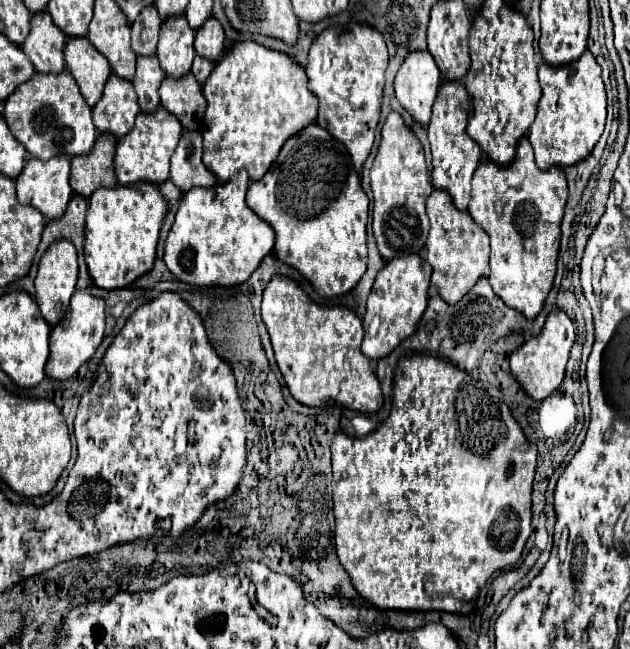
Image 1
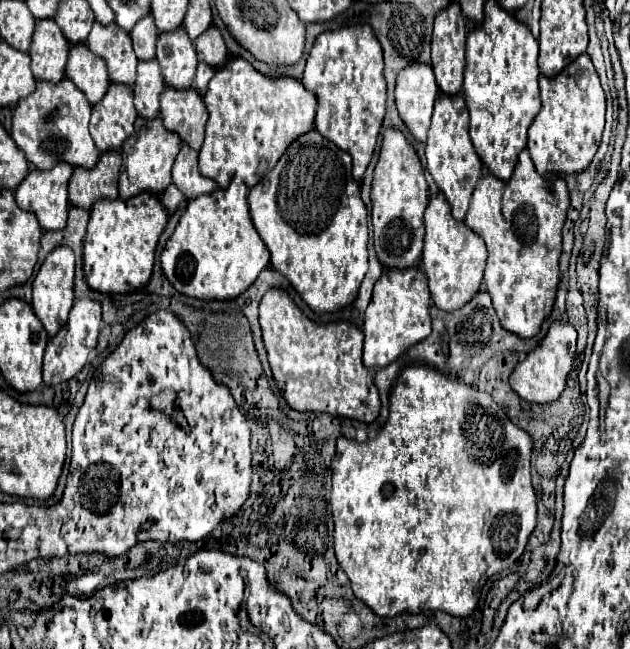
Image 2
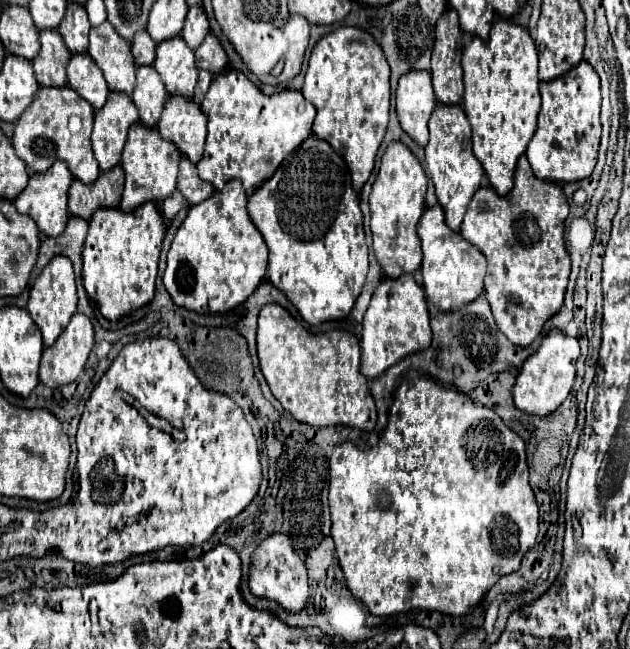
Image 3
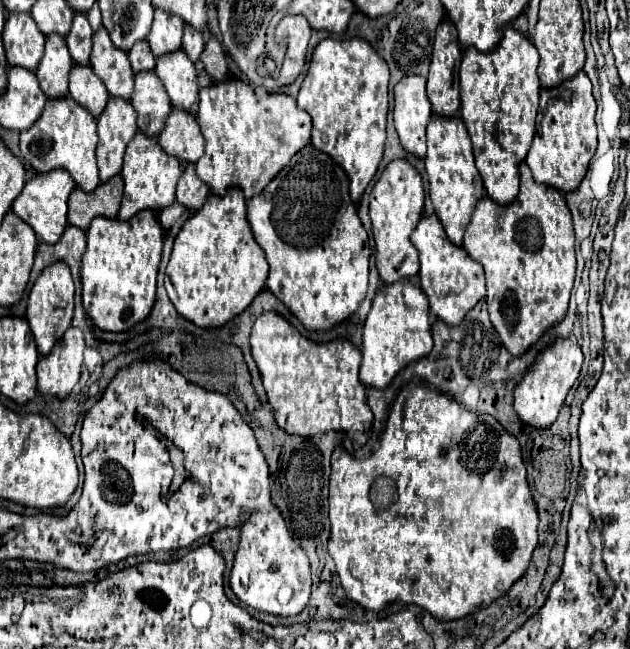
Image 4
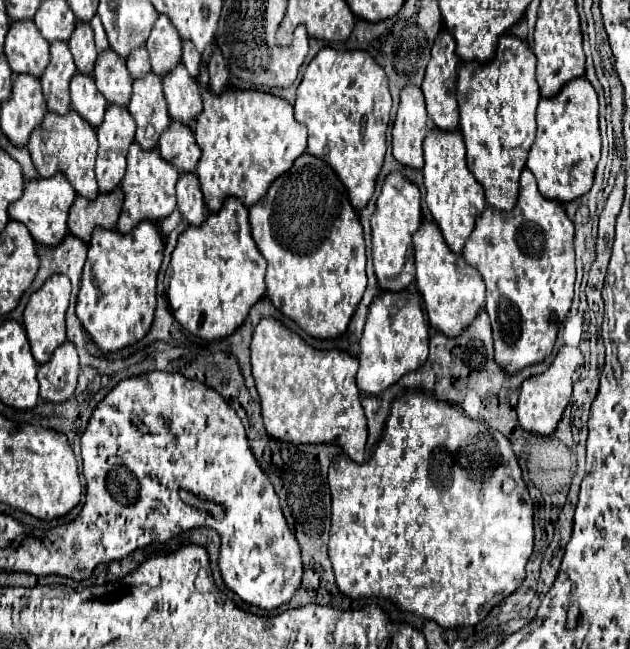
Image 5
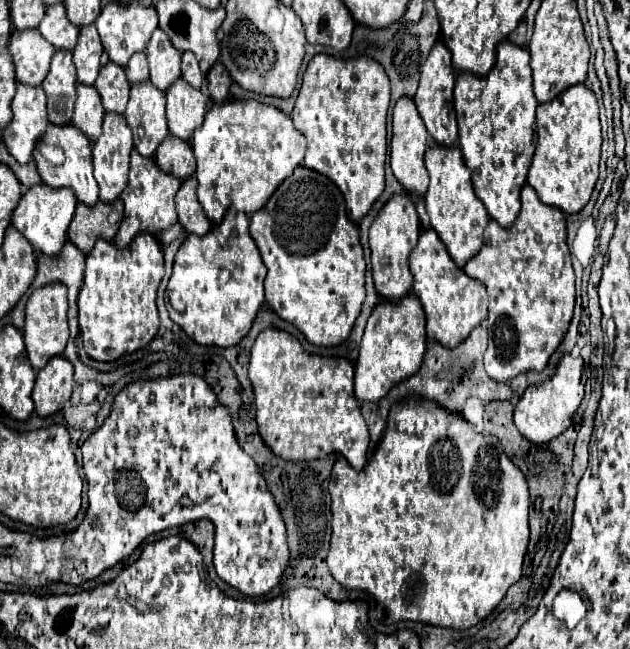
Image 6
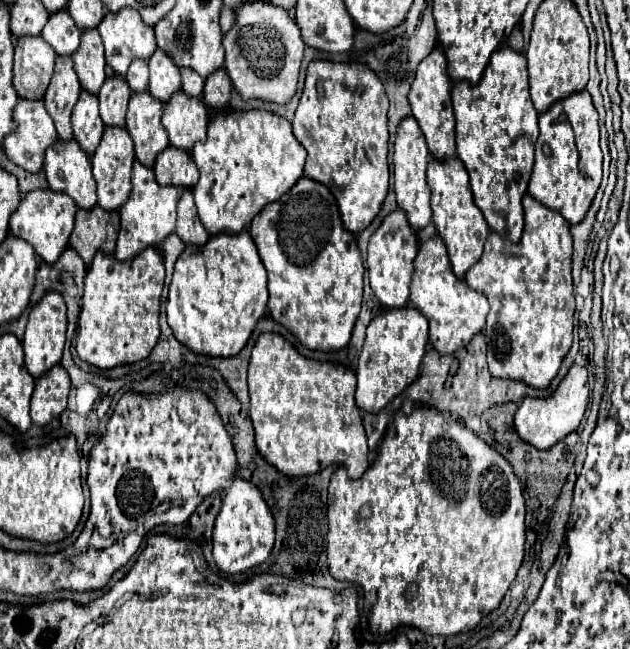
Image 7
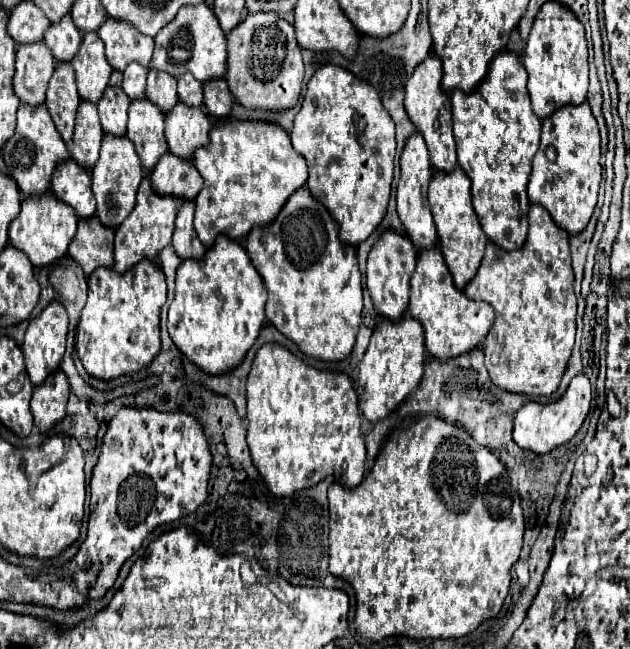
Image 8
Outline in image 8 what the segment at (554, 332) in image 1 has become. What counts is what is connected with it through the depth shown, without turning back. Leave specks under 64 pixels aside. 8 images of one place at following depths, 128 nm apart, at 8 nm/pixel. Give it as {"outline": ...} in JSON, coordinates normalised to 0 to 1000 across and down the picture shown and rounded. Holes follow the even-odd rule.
{"outline":[[[914,576],[908,589],[902,592],[902,601],[883,619],[870,619],[870,622],[838,619],[819,635],[816,681],[832,693],[844,693],[857,700],[873,696],[889,684],[898,684],[927,653],[937,632],[937,616],[940,616],[940,598],[937,598],[933,582],[927,576]]]}

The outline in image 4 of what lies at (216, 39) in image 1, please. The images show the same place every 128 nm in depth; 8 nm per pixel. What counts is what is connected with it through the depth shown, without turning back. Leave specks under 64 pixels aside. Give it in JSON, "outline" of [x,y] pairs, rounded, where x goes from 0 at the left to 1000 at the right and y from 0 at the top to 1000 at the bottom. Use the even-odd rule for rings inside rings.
{"outline":[[[333,55],[327,62],[327,71],[324,71],[324,80],[321,80],[317,96],[324,99],[327,111],[333,114],[333,120],[340,126],[352,126],[359,120],[359,89],[356,89],[356,77],[352,77],[352,68],[340,55]]]}

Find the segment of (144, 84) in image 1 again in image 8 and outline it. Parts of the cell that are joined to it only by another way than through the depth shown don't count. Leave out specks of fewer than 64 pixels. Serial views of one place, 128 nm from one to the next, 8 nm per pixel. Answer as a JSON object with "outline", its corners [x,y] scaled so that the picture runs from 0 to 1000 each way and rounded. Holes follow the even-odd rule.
{"outline":[[[235,151],[210,154],[200,210],[216,225],[216,234],[232,262],[241,262],[251,243],[267,234],[260,213],[260,173]]]}

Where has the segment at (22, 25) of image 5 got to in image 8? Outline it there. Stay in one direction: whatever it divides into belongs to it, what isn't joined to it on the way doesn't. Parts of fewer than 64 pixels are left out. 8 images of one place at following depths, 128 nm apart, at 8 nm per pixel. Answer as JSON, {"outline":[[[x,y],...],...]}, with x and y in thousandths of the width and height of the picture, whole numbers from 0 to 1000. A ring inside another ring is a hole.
{"outline":[[[67,62],[29,71],[22,142],[32,157],[48,163],[70,160],[86,102],[86,83]]]}

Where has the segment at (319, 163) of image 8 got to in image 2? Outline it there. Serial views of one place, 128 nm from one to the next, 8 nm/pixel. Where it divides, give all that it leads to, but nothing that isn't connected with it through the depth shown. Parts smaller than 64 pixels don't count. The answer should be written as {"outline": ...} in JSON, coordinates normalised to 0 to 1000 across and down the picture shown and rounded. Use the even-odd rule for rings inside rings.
{"outline":[[[581,37],[511,49],[489,83],[479,129],[505,151],[498,197],[559,240],[559,271],[571,280],[590,247],[613,169],[606,71]]]}

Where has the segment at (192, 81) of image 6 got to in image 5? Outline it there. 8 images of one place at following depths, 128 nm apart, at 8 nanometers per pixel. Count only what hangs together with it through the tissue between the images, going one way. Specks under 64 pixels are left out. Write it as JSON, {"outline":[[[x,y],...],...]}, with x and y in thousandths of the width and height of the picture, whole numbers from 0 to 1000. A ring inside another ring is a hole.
{"outline":[[[292,62],[289,65],[289,99],[298,105],[298,111],[311,120],[314,108],[317,108],[317,80],[311,77],[308,65]]]}

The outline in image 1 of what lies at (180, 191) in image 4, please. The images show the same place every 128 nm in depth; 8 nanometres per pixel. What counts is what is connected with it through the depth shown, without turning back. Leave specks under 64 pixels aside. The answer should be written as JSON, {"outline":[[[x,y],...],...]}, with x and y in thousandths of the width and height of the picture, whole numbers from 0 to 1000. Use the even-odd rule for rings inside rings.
{"outline":[[[317,200],[289,203],[279,234],[270,247],[270,277],[289,296],[308,287],[333,290],[346,280],[346,274],[321,250],[321,203]]]}

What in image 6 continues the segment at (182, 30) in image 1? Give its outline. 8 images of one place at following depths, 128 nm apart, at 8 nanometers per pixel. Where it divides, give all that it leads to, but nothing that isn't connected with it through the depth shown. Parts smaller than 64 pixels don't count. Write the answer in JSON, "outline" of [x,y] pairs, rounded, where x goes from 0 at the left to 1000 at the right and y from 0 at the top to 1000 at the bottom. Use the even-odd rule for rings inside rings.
{"outline":[[[283,120],[263,139],[263,151],[267,151],[263,179],[267,179],[270,206],[298,216],[305,200],[311,200],[321,191],[330,151],[317,139],[292,126],[292,120]]]}

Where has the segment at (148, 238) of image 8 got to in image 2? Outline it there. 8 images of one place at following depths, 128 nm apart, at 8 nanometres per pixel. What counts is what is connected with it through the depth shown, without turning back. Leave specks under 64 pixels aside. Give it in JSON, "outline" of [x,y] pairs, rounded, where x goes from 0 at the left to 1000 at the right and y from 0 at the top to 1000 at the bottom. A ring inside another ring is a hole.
{"outline":[[[225,179],[213,188],[213,206],[194,222],[194,262],[190,262],[190,305],[206,305],[225,293],[254,299],[273,277],[270,259],[286,231],[286,210],[263,200],[257,182],[232,185]]]}

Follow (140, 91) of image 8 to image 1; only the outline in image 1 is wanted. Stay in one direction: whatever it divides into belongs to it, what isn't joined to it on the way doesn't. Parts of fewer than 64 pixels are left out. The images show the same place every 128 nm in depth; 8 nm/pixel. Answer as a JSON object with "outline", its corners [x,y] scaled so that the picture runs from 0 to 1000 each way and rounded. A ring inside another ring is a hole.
{"outline":[[[232,9],[225,22],[210,37],[210,77],[216,83],[238,86],[251,68],[251,49],[257,40],[257,28],[244,9]]]}

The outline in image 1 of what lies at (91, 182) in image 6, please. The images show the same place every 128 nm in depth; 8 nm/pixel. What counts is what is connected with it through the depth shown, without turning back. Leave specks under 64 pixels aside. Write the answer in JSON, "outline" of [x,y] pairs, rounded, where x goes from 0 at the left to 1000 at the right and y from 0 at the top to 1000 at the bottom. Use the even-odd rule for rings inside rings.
{"outline":[[[102,108],[98,114],[57,111],[44,126],[32,129],[22,145],[16,145],[16,151],[10,154],[6,182],[19,206],[54,243],[63,247],[73,247],[86,237],[140,237],[156,210],[143,163],[133,157],[127,136],[108,108]]]}

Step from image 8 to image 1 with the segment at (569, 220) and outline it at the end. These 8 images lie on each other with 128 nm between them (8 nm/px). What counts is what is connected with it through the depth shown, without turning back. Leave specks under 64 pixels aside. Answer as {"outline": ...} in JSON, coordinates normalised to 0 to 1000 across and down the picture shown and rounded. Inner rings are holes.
{"outline":[[[930,77],[914,96],[898,102],[857,99],[854,120],[860,133],[860,151],[851,185],[838,200],[851,253],[860,262],[873,256],[908,256],[937,237],[959,200],[962,139],[956,126],[956,105],[949,102],[940,80]]]}

